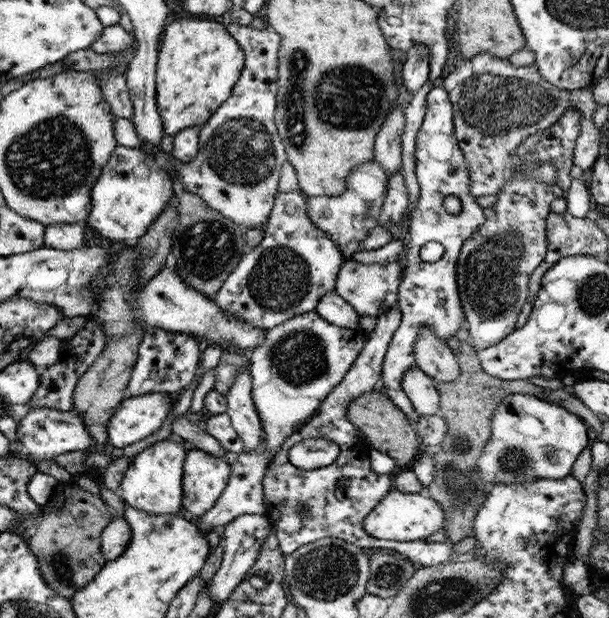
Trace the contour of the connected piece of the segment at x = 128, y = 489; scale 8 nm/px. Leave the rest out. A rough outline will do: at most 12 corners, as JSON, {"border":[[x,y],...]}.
{"border":[[175,435],[136,454],[121,500],[178,515],[189,445]]}

